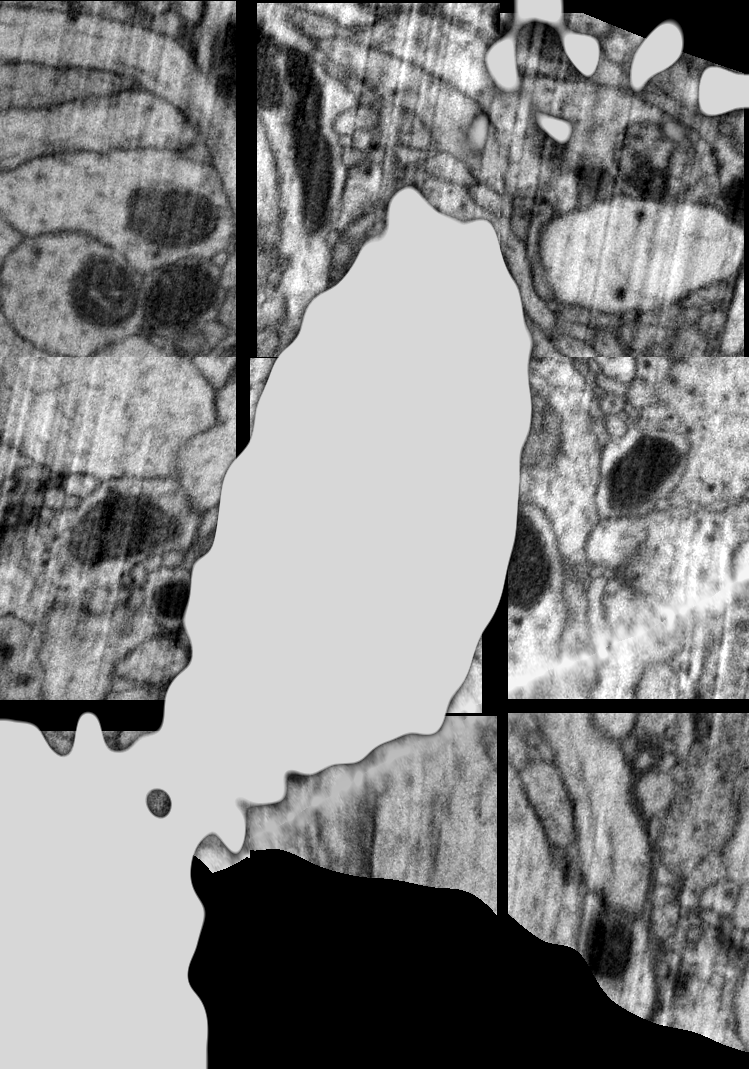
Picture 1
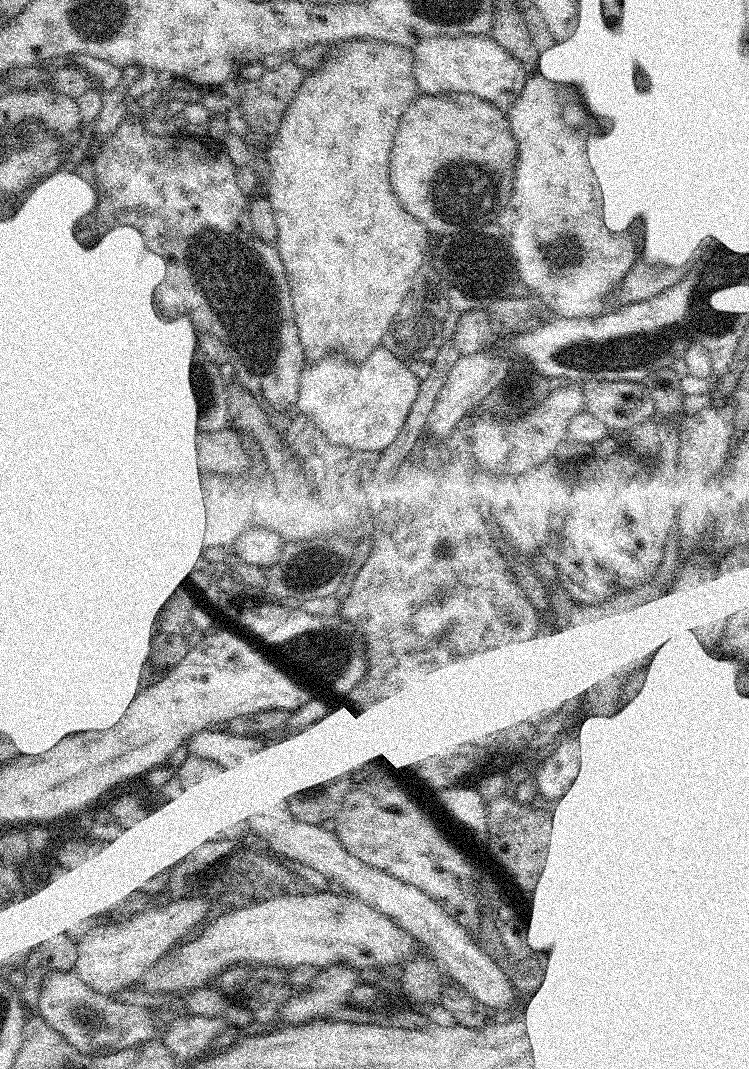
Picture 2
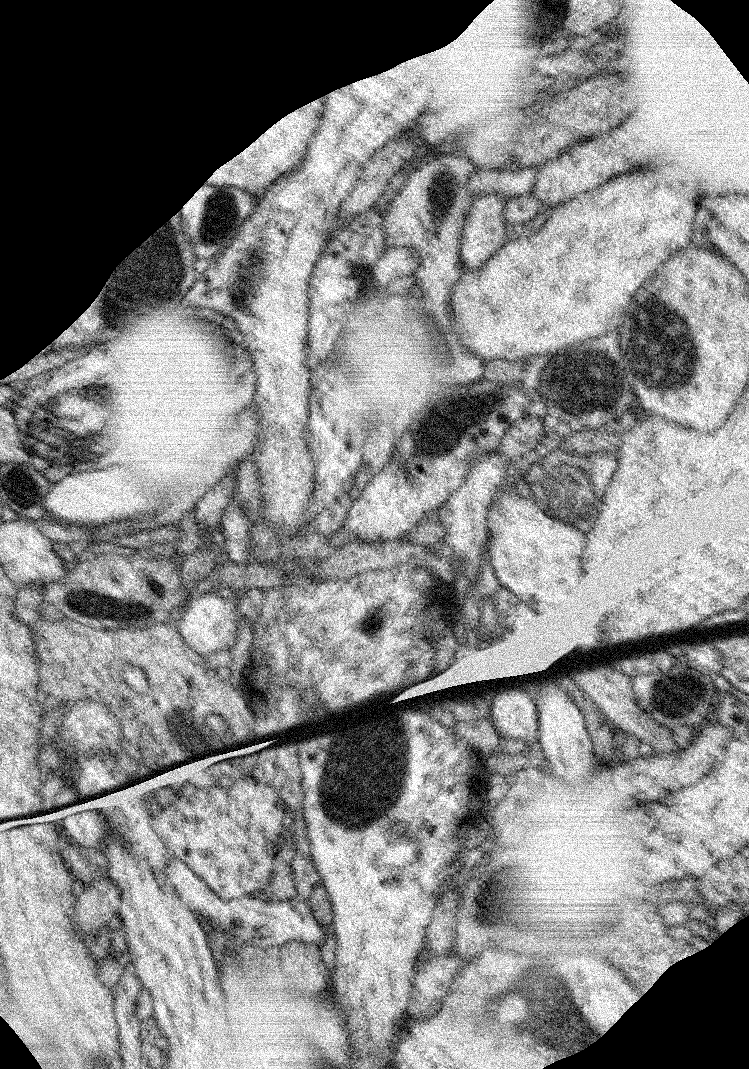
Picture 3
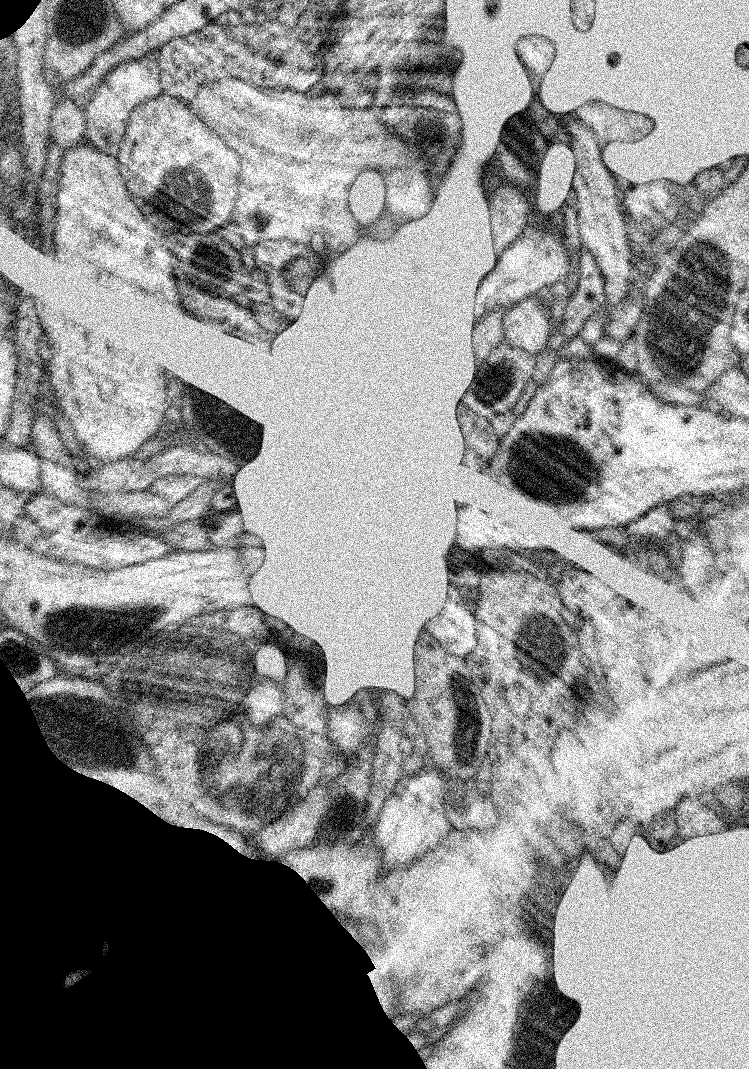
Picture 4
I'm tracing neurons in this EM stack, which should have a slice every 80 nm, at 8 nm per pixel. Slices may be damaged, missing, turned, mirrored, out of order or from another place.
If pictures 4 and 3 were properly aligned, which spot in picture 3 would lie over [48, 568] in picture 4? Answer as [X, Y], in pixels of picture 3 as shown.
[316, 232]

